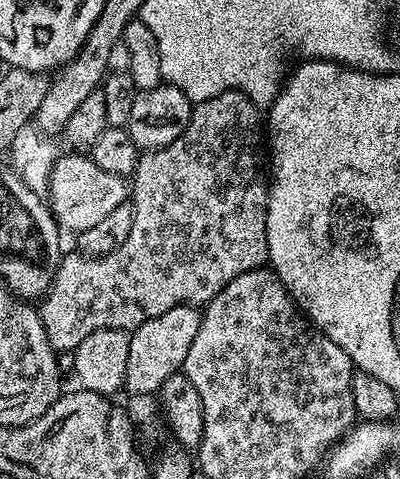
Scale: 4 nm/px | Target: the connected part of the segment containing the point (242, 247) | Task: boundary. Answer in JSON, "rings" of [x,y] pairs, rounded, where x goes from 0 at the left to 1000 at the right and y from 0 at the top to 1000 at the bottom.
{"rings":[[[555,188],[545,200],[493,211],[480,225],[475,259],[425,301],[415,301],[400,313],[365,313],[353,319],[340,357],[325,365],[325,428],[335,468],[325,468],[325,493],[305,501],[295,518],[273,530],[223,534],[198,526],[163,528],[150,541],[150,555],[130,578],[125,601],[108,622],[98,624],[95,645],[105,685],[115,685],[115,701],[125,718],[145,735],[178,735],[225,701],[225,693],[255,685],[285,685],[288,689],[335,691],[365,668],[385,668],[405,660],[405,651],[425,651],[438,639],[488,639],[518,635],[530,628],[585,576],[605,576],[605,568],[648,564],[670,547],[670,503],[665,501],[665,451],[670,449],[670,392],[675,386],[675,355],[665,344],[665,255],[655,244],[653,223],[643,221],[608,196],[603,188]]]}

